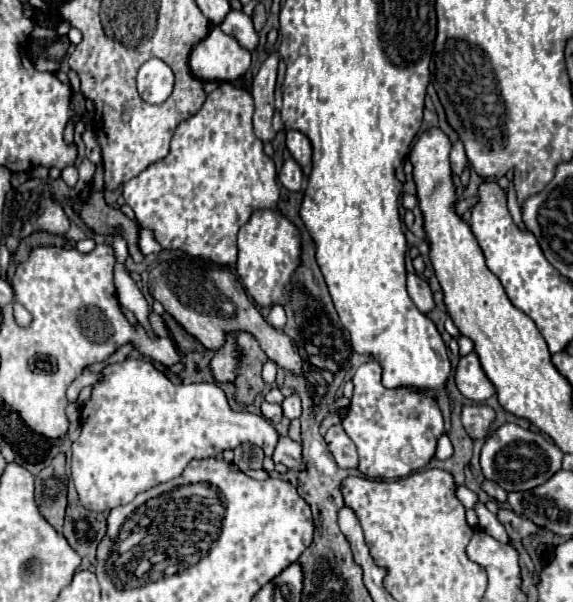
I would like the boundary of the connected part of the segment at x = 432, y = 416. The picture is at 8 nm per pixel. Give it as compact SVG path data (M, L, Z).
M369 361L361 365L353 377L355 393L343 419L343 429L357 445L359 471L373 479L401 479L423 469L435 455L439 437L445 433L443 415L431 391L423 389L385 389L381 383L381 365Z

